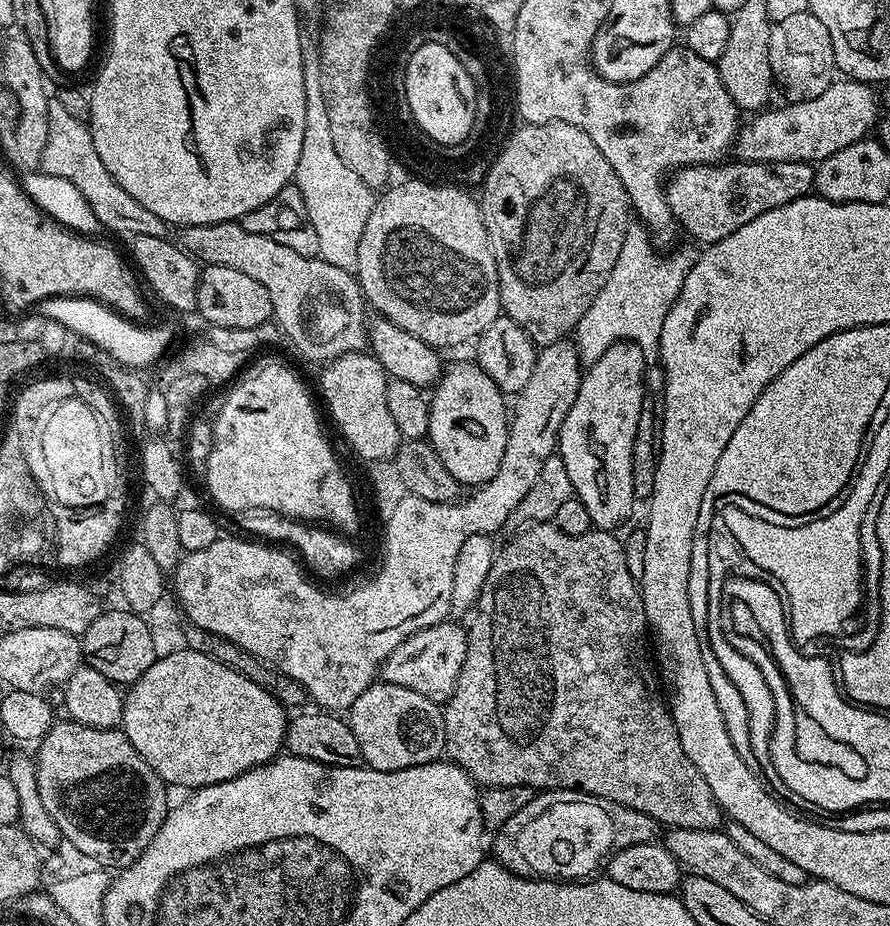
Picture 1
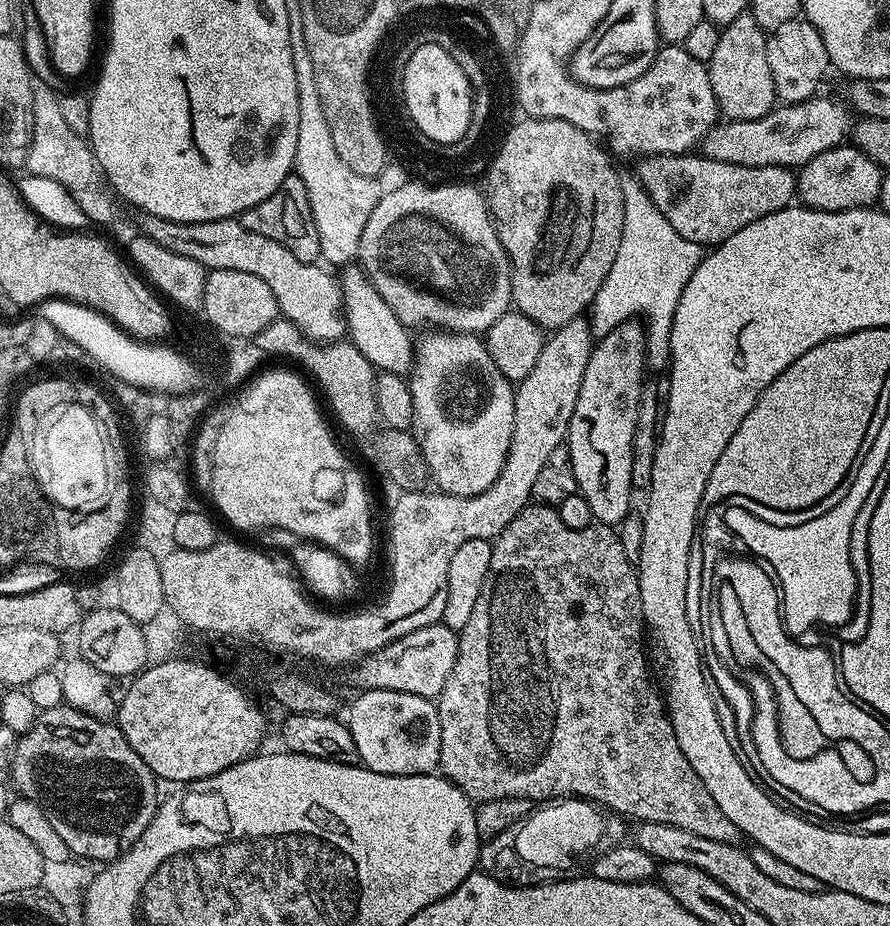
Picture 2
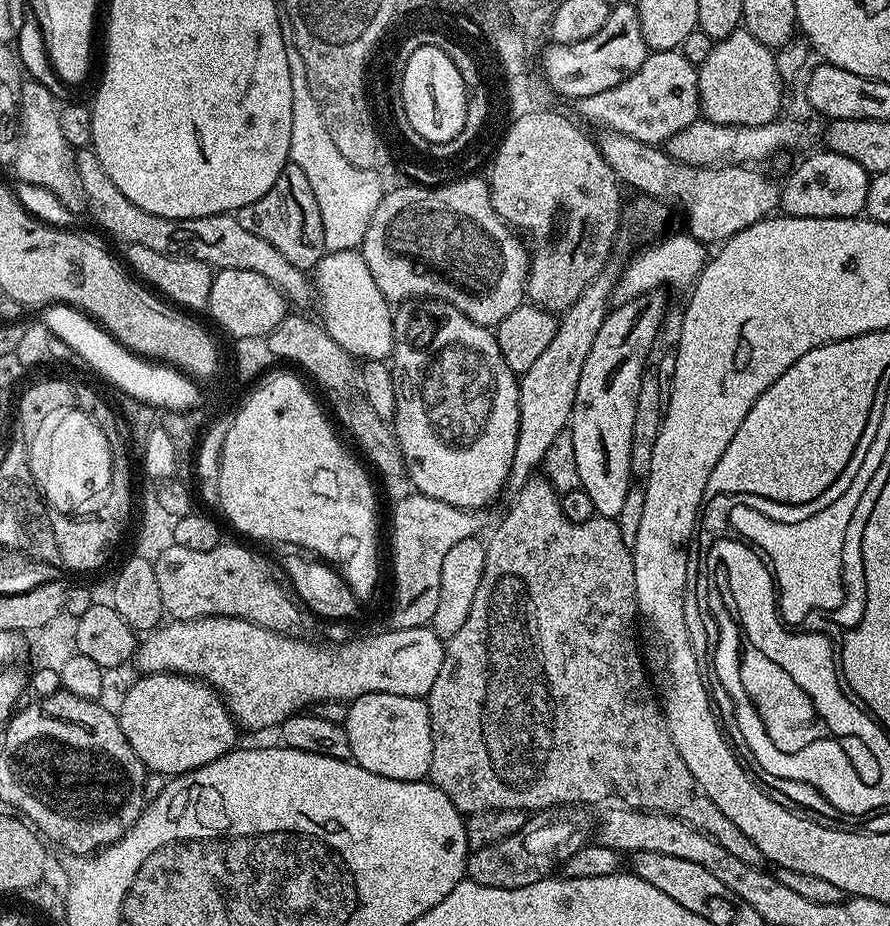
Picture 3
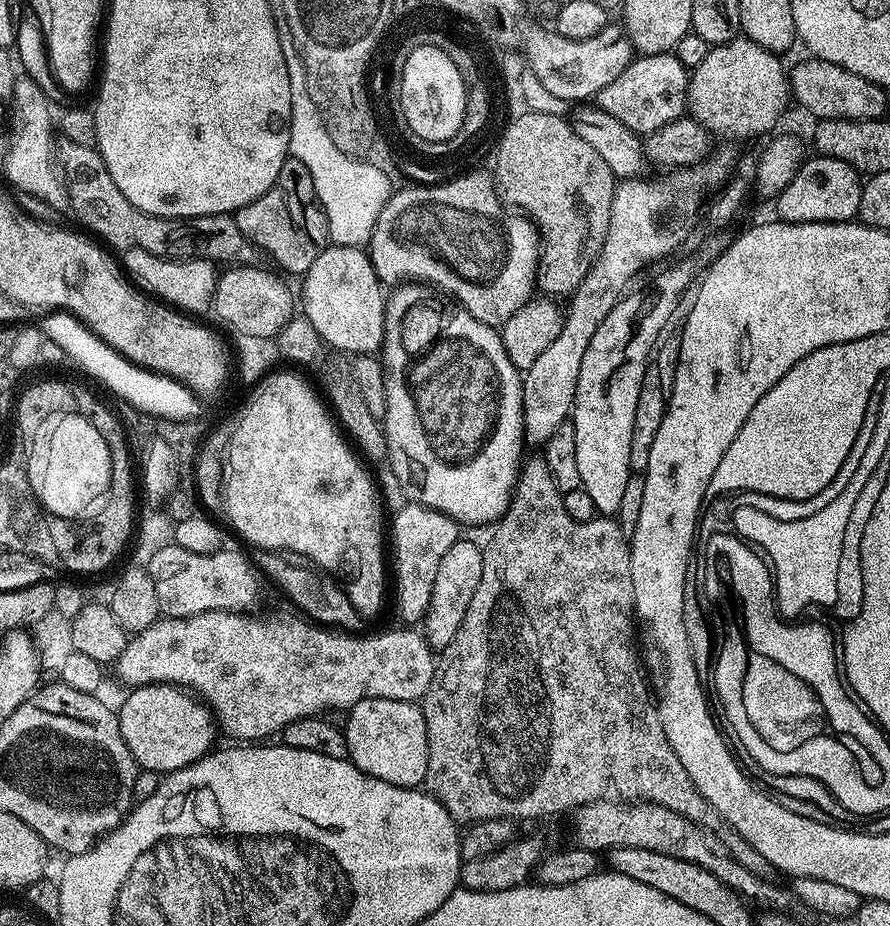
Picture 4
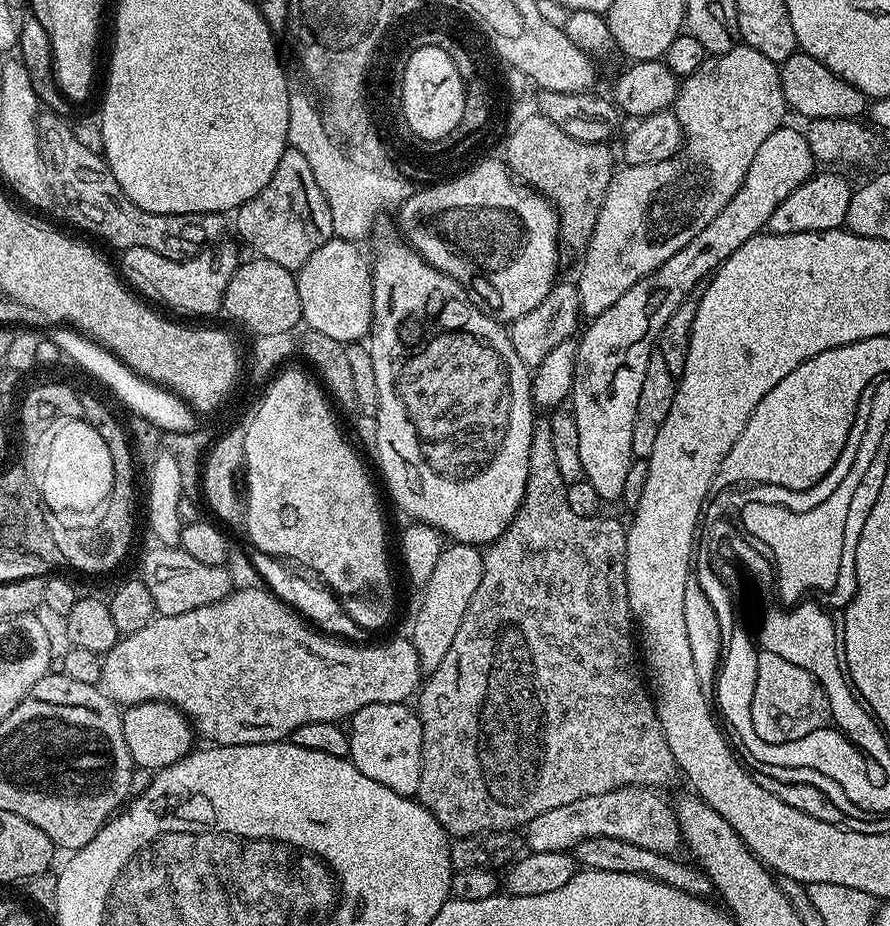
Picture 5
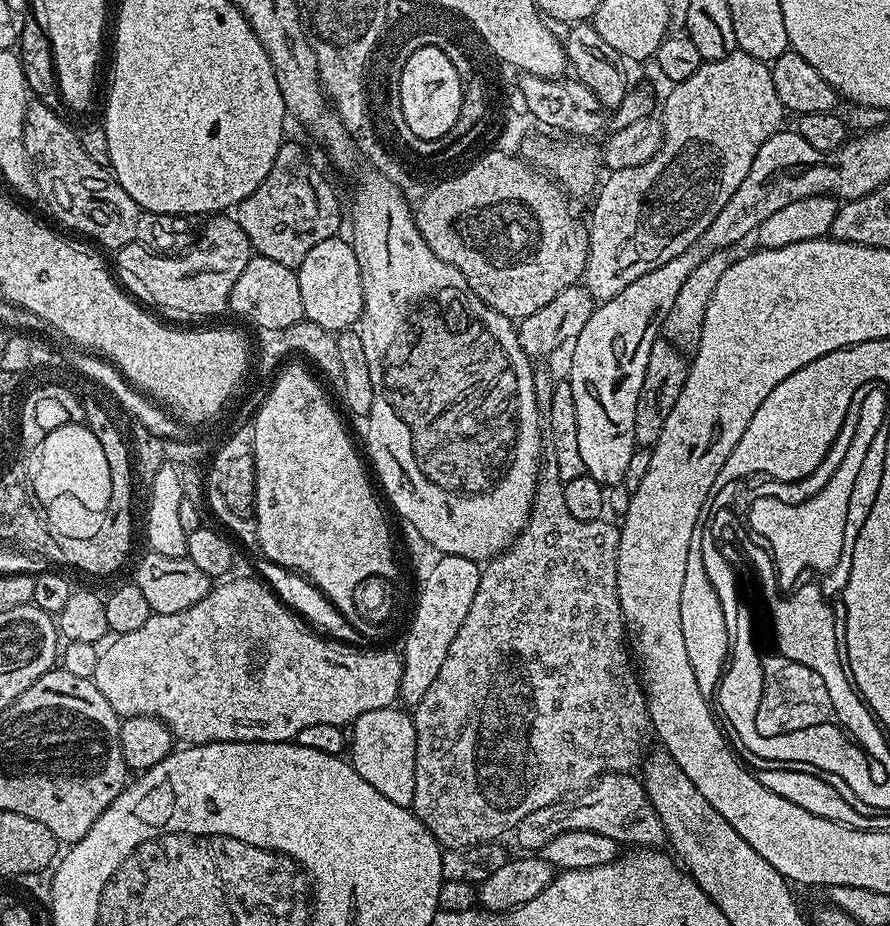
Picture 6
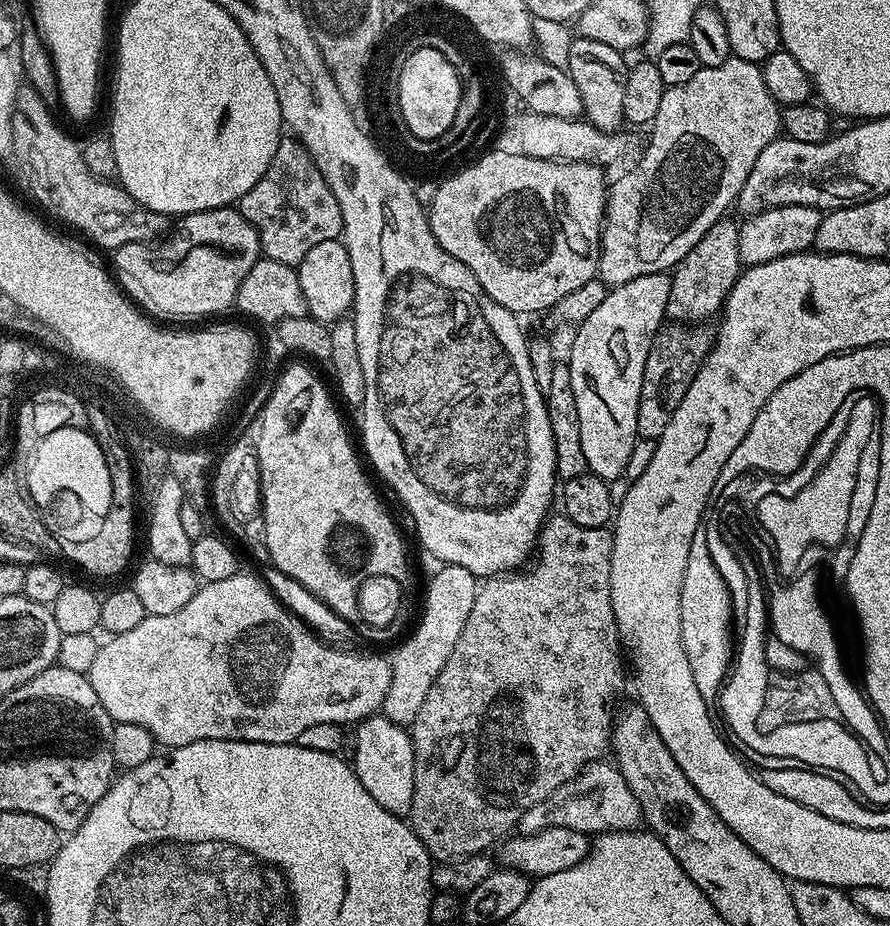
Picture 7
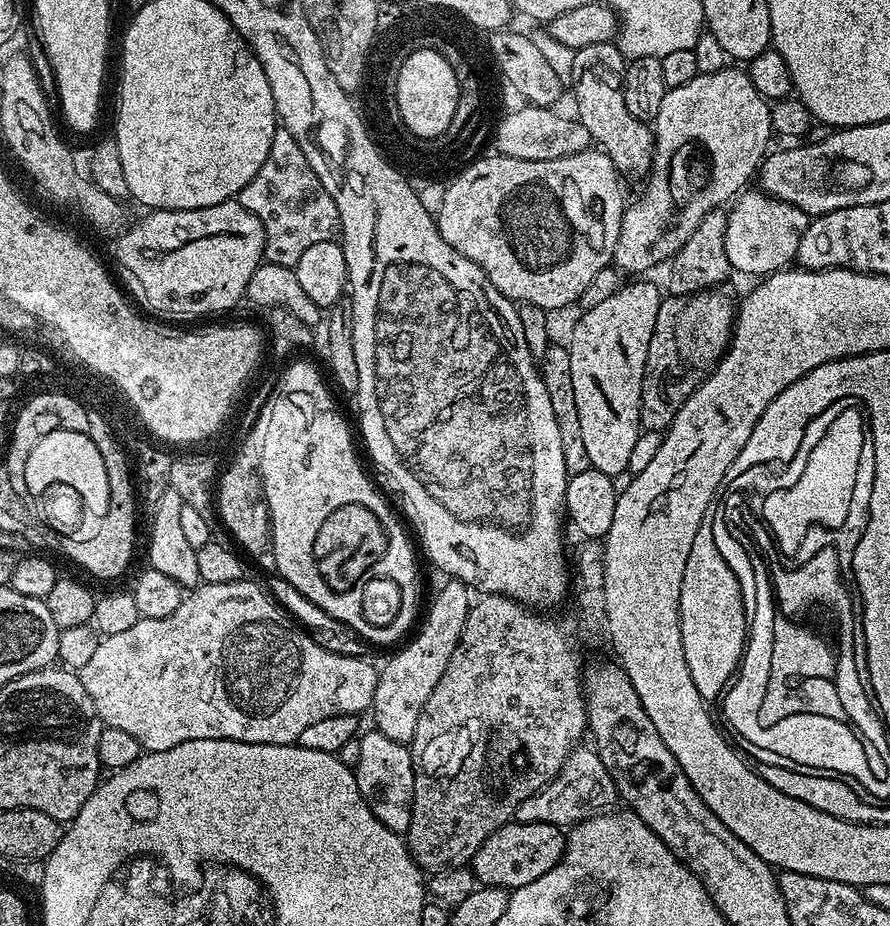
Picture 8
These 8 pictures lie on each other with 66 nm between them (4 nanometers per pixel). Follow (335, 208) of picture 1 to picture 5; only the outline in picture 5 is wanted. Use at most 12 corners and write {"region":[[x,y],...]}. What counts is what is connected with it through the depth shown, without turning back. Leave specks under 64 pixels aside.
{"region":[[289,91],[288,147],[306,154],[333,237],[353,242],[415,192],[356,166],[307,91]]}

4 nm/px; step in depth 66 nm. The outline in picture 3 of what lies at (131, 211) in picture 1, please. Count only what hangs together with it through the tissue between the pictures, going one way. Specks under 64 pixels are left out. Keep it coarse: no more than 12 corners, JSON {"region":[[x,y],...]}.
{"region":[[21,83],[15,179],[82,204],[56,97]]}

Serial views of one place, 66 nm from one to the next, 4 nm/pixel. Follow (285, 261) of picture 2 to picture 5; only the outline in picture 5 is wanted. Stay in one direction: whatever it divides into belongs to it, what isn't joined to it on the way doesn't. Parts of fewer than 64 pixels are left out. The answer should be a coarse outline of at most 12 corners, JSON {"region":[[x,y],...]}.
{"region":[[42,114],[48,189],[116,250],[189,260],[223,241],[219,212],[144,212],[108,162]]}

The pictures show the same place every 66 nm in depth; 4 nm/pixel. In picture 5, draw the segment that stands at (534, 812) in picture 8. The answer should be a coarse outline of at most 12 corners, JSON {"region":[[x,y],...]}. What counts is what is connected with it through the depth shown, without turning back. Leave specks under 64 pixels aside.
{"region":[[615,788],[524,825],[528,852],[567,852],[605,836],[671,856],[673,805]]}

